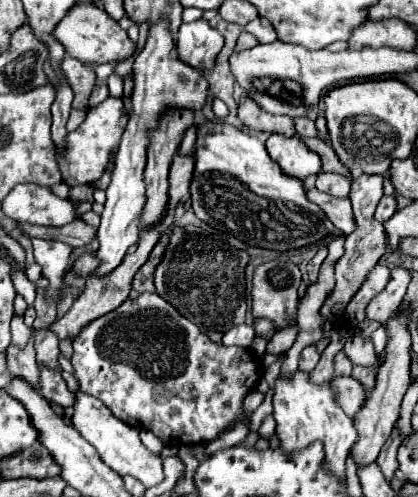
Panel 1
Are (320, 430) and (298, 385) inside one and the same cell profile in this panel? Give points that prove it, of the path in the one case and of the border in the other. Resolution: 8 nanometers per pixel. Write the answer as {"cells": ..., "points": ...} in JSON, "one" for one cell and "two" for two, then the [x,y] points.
{"cells":"one","points":[[317,422]]}

